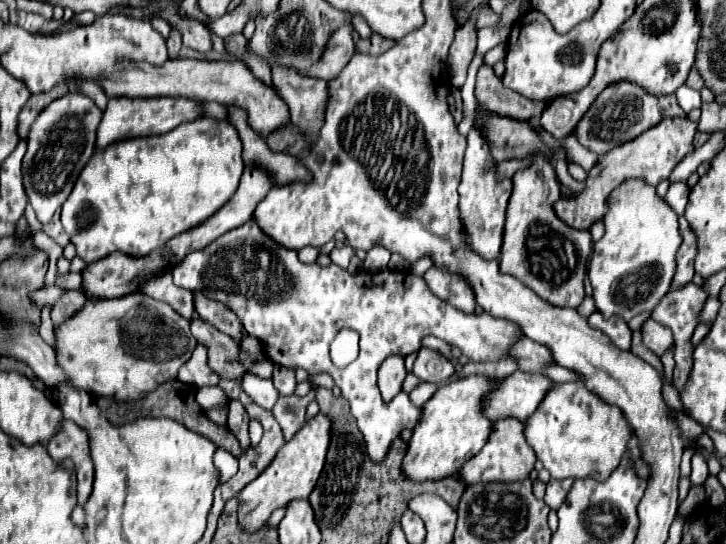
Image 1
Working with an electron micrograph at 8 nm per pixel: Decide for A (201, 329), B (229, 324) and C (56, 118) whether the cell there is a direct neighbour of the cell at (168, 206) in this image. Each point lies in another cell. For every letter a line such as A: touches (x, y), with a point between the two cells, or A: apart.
A: apart
B: apart
C: touches (76, 179)

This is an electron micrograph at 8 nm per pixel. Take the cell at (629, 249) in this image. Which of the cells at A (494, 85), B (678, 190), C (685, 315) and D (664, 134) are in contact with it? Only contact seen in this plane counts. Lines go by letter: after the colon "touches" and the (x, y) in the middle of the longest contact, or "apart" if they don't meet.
A: apart
B: touches (671, 207)
C: touches (661, 300)
D: touches (619, 186)

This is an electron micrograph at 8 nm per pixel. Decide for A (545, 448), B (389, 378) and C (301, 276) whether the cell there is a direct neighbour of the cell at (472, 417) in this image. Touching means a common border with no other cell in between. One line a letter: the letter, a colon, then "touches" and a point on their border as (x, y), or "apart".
A: apart
B: apart
C: touches (418, 419)

